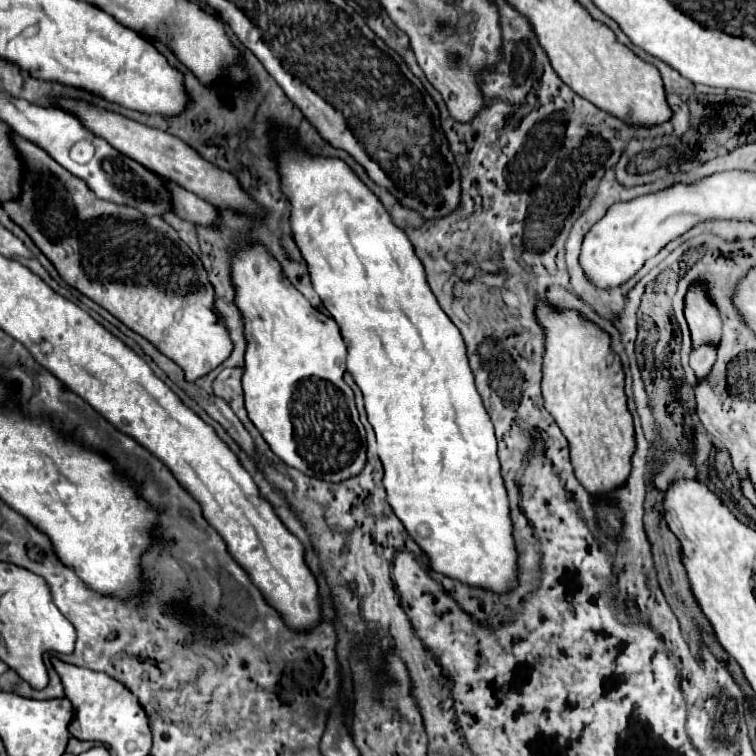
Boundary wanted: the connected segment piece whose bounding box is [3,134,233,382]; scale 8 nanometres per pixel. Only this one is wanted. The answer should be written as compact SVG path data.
M17 134L15 148L23 156L21 160L25 166L21 184L23 192L17 200L5 202L3 208L53 262L59 276L181 366L187 382L195 382L221 366L221 362L231 356L233 342L227 334L227 326L219 322L219 314L215 310L215 290L207 278L207 270L193 250L177 236L177 232L159 216L147 218L135 208L99 200L81 178L67 172L45 150Z

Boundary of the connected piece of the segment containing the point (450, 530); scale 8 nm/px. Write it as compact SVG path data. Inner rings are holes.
M281 138L281 142L283 142L283 152L279 154L277 162L279 162L281 182L283 182L283 192L291 202L291 228L295 234L295 242L297 242L303 258L309 264L311 282L313 282L315 292L321 296L323 306L329 310L333 320L339 324L341 336L347 344L347 354L349 354L347 370L351 372L355 384L361 388L361 392L365 396L367 418L377 434L379 458L381 458L381 464L385 468L383 486L387 492L389 506L393 508L395 516L401 520L401 524L405 526L409 536L429 556L429 566L433 572L439 572L451 580L457 580L461 584L481 588L481 590L487 590L487 592L493 592L499 596L509 594L511 590L515 590L519 586L519 552L517 552L515 538L513 538L513 520L511 520L511 512L509 512L509 498L507 498L505 482L501 478L501 466L497 460L497 440L493 434L493 424L483 408L479 392L475 390L473 374L471 374L471 368L469 368L469 362L465 356L465 344L463 344L463 338L461 338L457 326L447 318L447 314L437 304L437 300L435 300L435 296L425 280L423 264L415 256L415 250L413 250L407 234L393 224L393 220L389 218L383 204L355 176L355 172L345 162L341 162L337 158L313 158L305 152L293 150L289 146L287 138ZM419 528L425 528L425 536L417 532Z

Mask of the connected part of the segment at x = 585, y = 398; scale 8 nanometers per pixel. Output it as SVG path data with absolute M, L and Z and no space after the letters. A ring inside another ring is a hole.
M539 302L537 318L545 330L545 358L543 358L543 398L545 408L559 424L563 436L569 442L571 464L575 468L575 476L585 486L585 490L595 498L597 504L597 526L603 530L613 542L619 540L619 510L615 512L611 506L611 490L617 490L627 482L631 474L631 454L635 454L635 430L633 418L627 410L627 398L623 392L625 374L619 362L619 356L609 348L609 336L597 328L595 324L581 318L577 312L553 312L547 304Z

